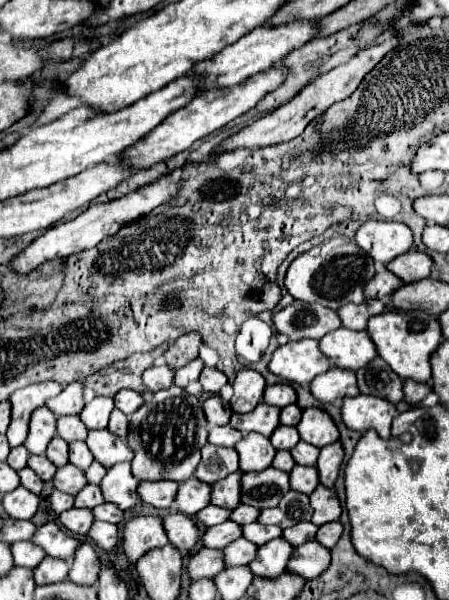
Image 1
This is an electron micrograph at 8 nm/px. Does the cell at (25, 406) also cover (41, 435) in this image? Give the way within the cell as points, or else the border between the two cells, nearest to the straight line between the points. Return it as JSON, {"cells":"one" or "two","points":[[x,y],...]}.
{"cells":"two","points":[[24,445],[29,433],[31,416],[35,413],[35,410],[46,405]]}

